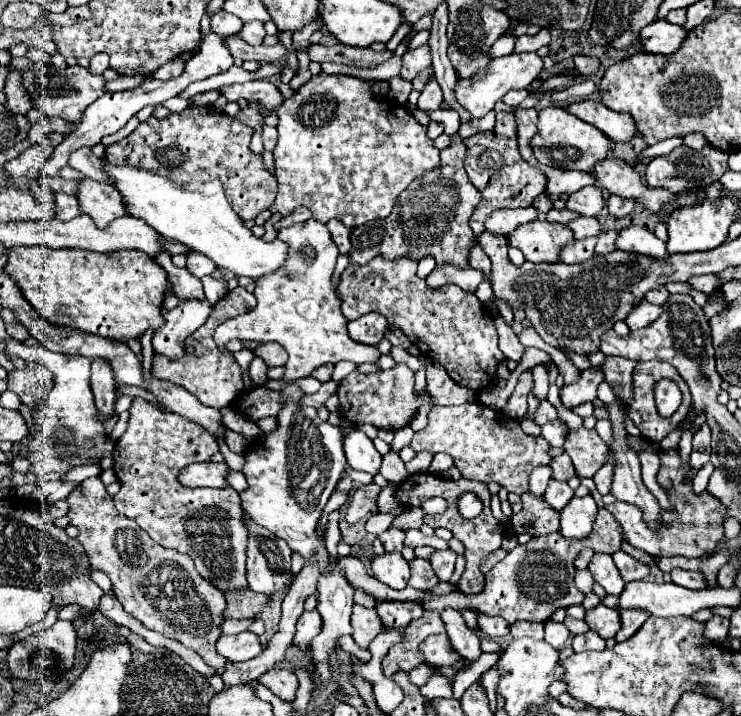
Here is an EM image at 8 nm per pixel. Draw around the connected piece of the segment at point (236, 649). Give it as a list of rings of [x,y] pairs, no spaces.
[[[239,632],[233,636],[221,636],[217,640],[217,652],[225,656],[229,662],[243,662],[255,658],[263,650],[259,636],[253,632]]]

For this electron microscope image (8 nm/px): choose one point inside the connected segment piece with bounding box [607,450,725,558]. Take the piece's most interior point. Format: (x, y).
(694, 529)

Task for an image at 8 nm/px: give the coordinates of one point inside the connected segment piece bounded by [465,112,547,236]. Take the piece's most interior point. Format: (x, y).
(505, 180)

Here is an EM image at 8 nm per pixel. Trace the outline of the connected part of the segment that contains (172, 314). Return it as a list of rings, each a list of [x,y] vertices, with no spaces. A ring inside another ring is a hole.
[[[181,300],[177,308],[163,312],[165,324],[155,330],[153,350],[167,358],[183,356],[183,342],[189,334],[193,334],[211,314],[209,300]]]

